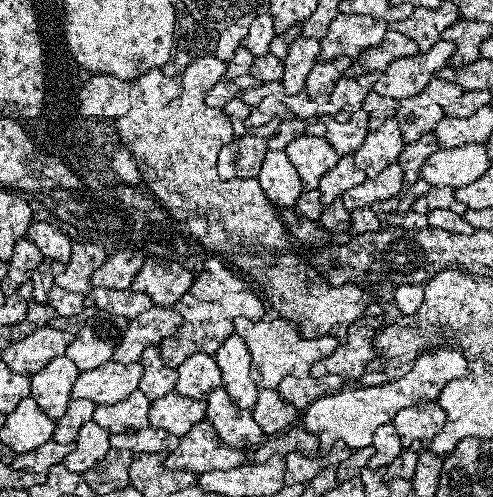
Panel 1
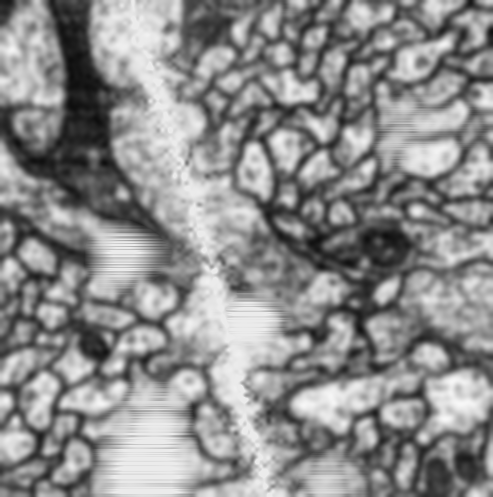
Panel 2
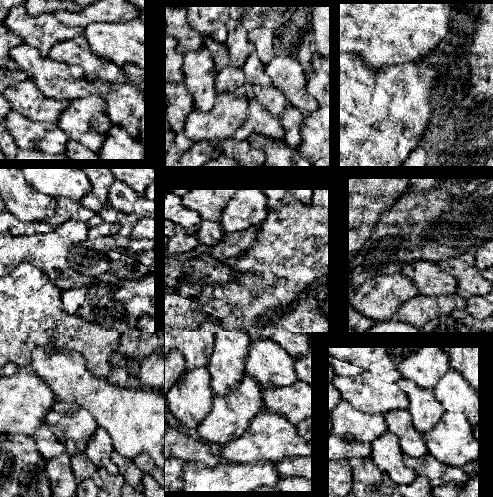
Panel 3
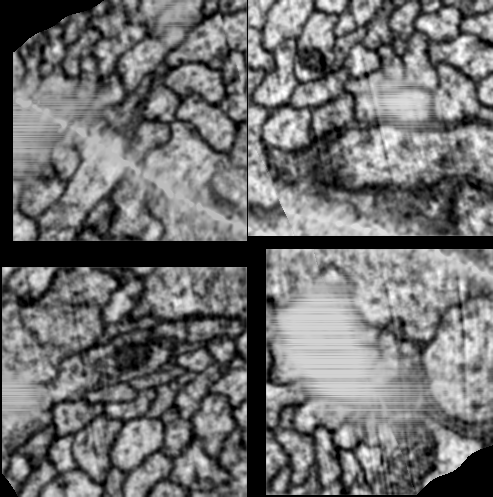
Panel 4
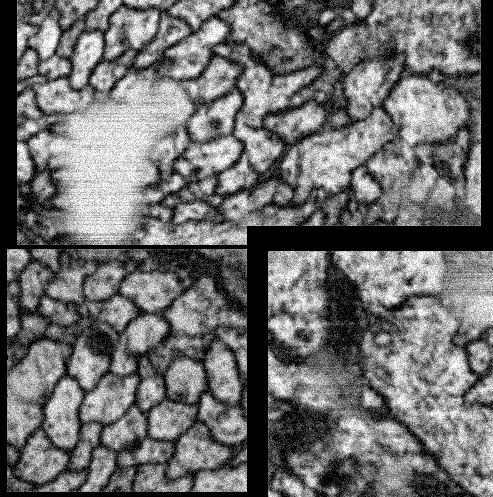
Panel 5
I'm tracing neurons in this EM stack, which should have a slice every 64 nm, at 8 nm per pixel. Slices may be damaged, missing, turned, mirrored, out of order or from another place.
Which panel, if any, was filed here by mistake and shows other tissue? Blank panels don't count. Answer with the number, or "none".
none

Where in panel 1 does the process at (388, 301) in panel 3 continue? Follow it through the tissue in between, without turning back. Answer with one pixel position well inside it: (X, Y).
(164, 281)

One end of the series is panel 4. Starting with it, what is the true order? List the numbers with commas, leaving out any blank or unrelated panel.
4, 2, 1, 3, 5

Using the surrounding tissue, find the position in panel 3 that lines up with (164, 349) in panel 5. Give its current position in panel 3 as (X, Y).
(291, 335)

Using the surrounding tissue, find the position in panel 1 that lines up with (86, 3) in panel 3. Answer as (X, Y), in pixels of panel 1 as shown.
(388, 0)

